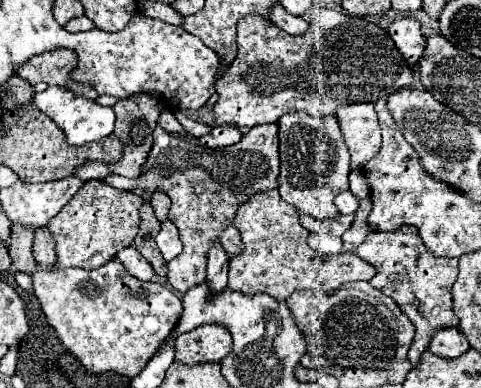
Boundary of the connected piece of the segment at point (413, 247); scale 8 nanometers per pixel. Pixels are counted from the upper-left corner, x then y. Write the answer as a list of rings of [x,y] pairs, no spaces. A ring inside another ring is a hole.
[[[400,226],[400,230],[394,232],[370,232],[356,254],[368,254],[368,262],[376,268],[376,276],[370,284],[390,296],[416,326],[416,338],[408,350],[408,360],[412,366],[418,366],[430,336],[440,328],[456,326],[450,290],[458,276],[458,258],[438,258],[430,254],[414,226]]]

